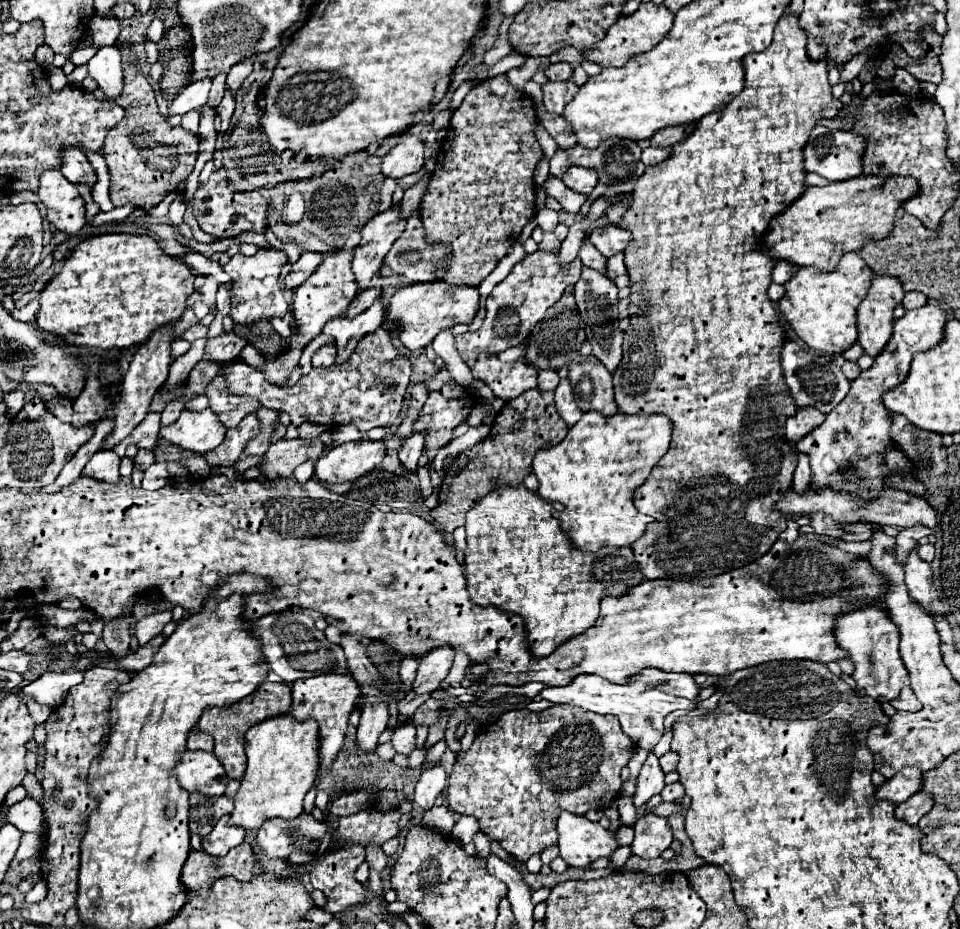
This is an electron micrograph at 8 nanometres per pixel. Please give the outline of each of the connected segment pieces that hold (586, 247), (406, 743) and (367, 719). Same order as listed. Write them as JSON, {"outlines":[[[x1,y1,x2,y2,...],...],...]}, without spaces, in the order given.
{"outlines":[[[586,239,582,243,582,249,580,249,580,259,586,267,592,267,596,269,598,273,604,273,606,275,606,257,602,257,602,253]],[[410,723,400,725,392,735,392,745,394,745,396,753,410,755,416,749,416,729,414,729,414,725,410,725]],[[366,703,360,707,362,717,360,717,360,725,358,725,358,745,364,751,374,751,380,733,388,727,388,703]]]}

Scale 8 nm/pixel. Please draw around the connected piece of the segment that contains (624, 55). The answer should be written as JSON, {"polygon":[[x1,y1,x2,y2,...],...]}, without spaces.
{"polygon":[[640,3,638,11,632,15,622,15,618,17,618,21,606,31,606,37,602,41,598,41,598,45,592,45,590,49,582,49,584,59,598,63,600,67,622,67,630,57,638,55,638,53,646,53,650,51,654,45,658,45,658,41,662,41,666,37,666,33,672,27,672,13,660,5,656,7,654,3]]}

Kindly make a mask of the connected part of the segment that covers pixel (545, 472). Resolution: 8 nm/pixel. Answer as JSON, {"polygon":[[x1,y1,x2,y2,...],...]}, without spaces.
{"polygon":[[588,411,582,419,568,429,568,435,562,443,542,449,534,457,534,473,540,481,540,497,546,501,558,501,564,510,557,514,561,529,568,533,572,543,582,551,598,551,600,547,624,547,632,545,638,537,644,535,646,525,654,519,650,515,642,515,634,507,634,489,638,489,654,465,664,457,670,445,672,421,666,415,626,415,616,413,612,417,598,415]]}

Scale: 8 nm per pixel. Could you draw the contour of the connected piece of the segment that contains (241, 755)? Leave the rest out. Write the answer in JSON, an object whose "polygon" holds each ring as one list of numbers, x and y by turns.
{"polygon":[[264,681,252,695,244,697,242,701,230,705,230,707,208,707,204,709,200,721,198,721,198,727,206,733,210,733,216,741,216,747,214,747,214,755,220,759,220,763,224,765,226,769,226,775,230,779,240,779,246,771,246,753,244,753,244,733,268,719,268,717,274,717,274,715,282,715,282,713,288,713,290,711,290,705,292,705,292,687,286,685,286,683,270,683,270,681]]}

